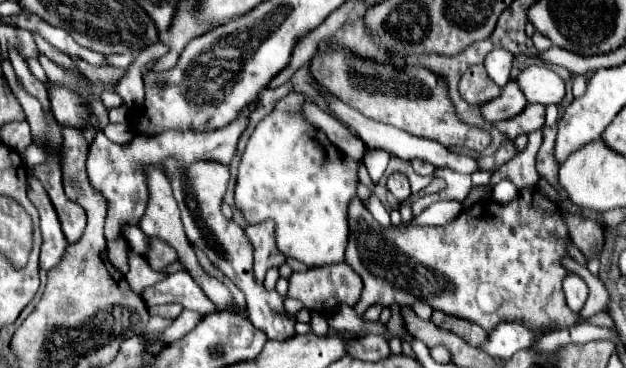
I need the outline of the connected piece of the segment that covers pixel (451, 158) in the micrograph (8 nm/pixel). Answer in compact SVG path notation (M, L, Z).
M311 82L311 84L323 94L323 98L325 98L329 110L333 112L333 116L337 116L337 120L341 120L341 122L347 124L349 128L353 128L355 134L363 140L365 146L369 146L369 148L383 148L383 150L387 150L387 152L391 152L391 154L395 154L395 156L399 156L399 158L403 158L403 160L421 158L421 160L425 160L425 162L431 162L431 164L437 166L437 168L451 168L451 170L463 172L463 174L473 174L473 172L479 170L479 164L477 164L475 158L463 156L463 154L455 154L455 152L451 152L449 148L441 146L439 142L425 140L425 138L417 138L417 136L411 136L411 134L407 134L407 132L403 132L403 130L399 130L399 128L393 128L393 126L387 126L387 124L369 120L369 118L365 118L363 114L359 114L357 110L353 110L351 106L343 104L339 98L335 98L327 88L319 88L319 84L315 84L315 82Z

